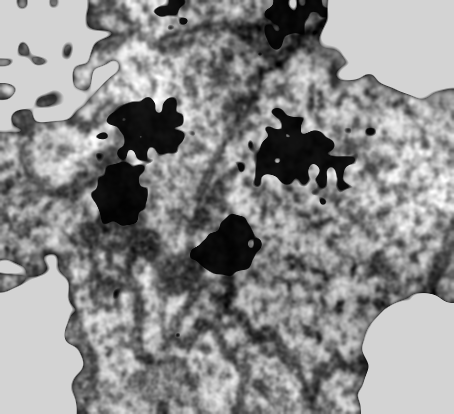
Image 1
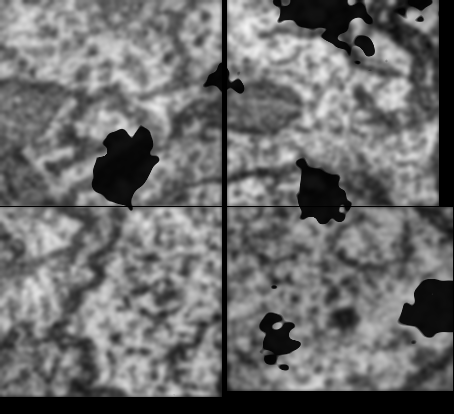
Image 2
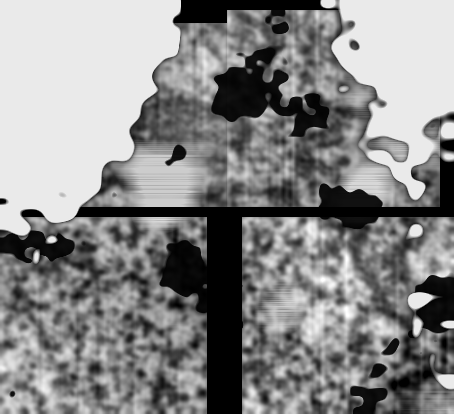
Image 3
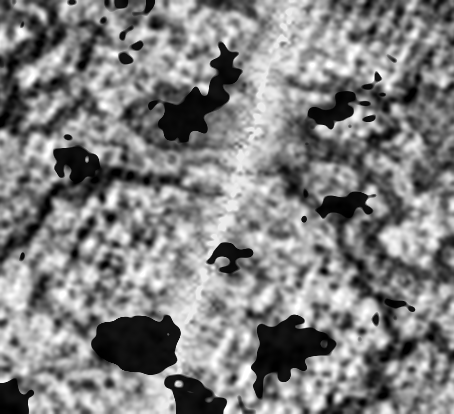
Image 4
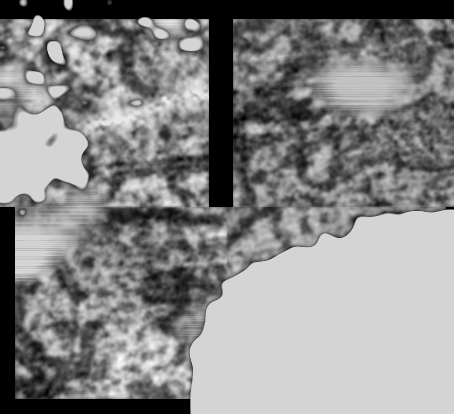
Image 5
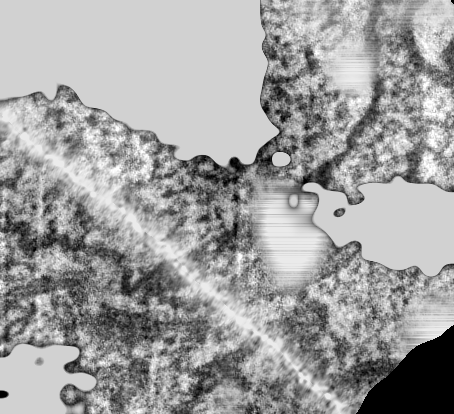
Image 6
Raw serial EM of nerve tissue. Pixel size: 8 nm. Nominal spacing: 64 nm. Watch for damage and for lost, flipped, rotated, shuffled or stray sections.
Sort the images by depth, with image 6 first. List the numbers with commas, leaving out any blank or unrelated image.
6, 3, 4, 2, 5, 1

